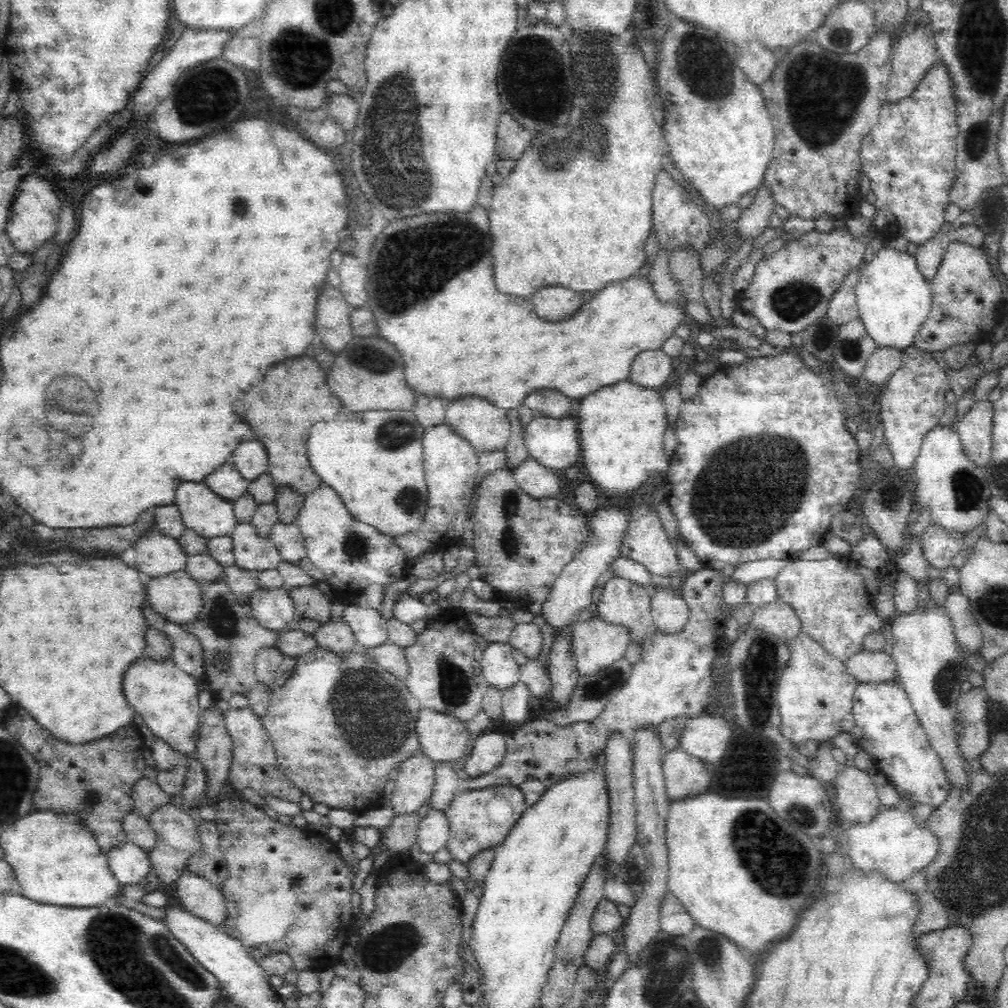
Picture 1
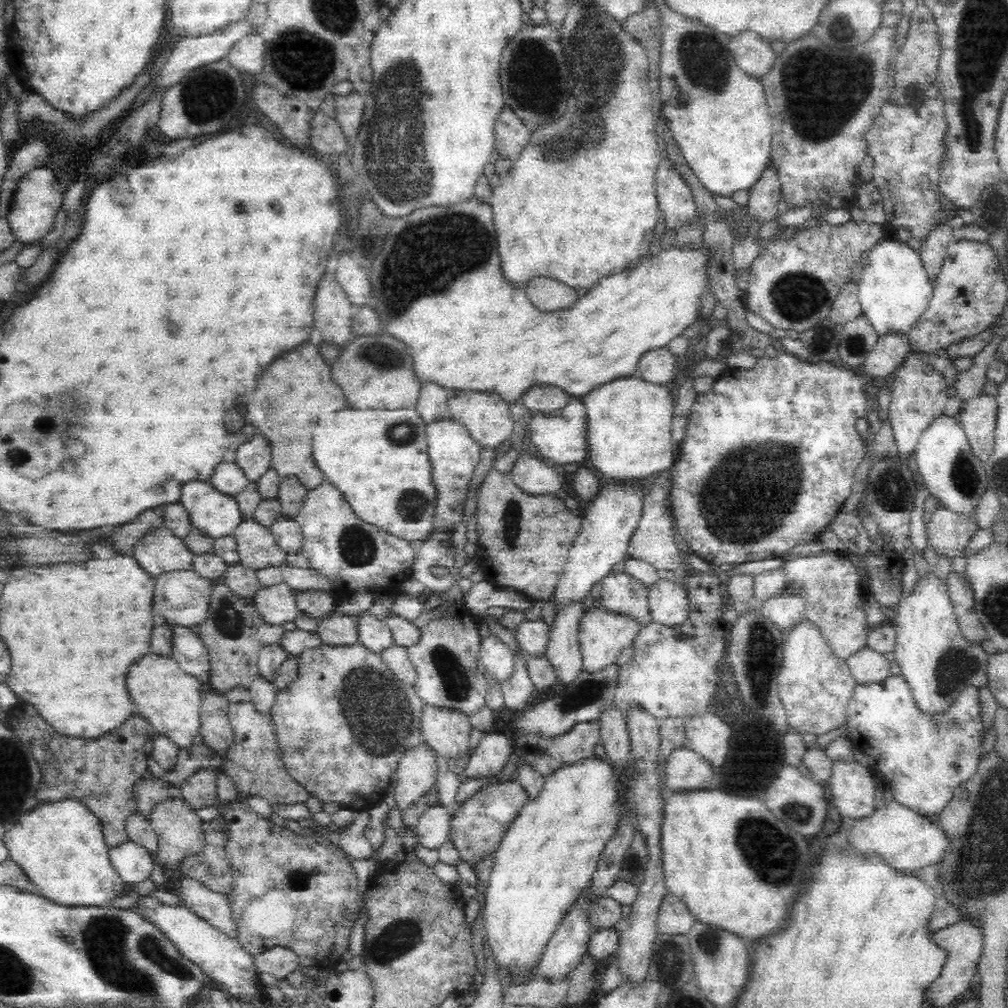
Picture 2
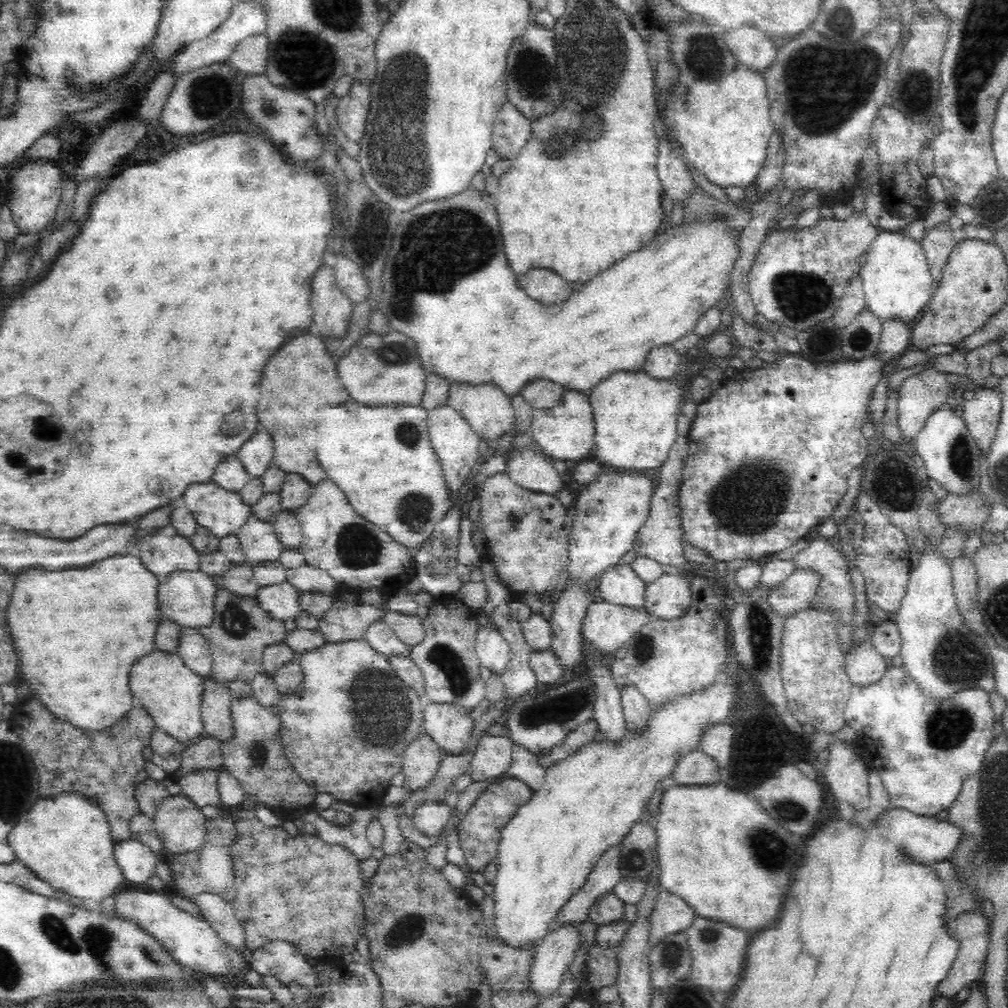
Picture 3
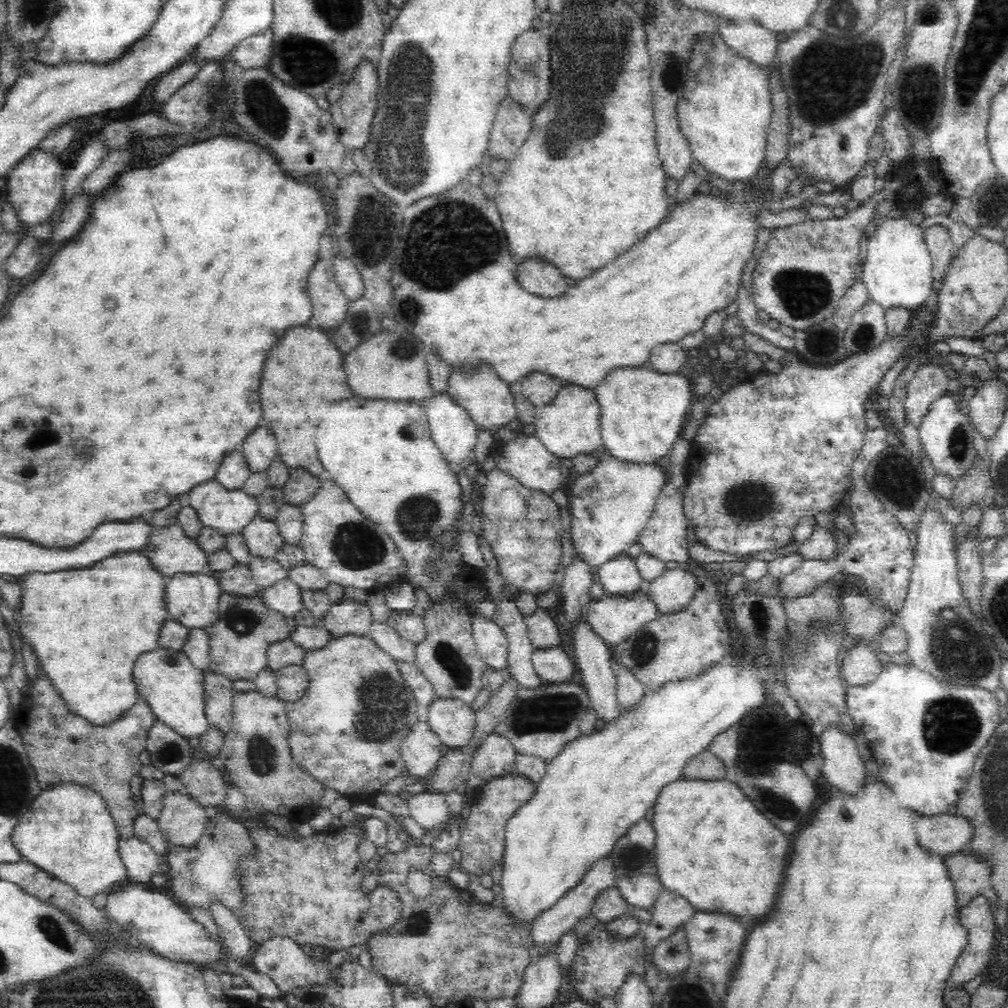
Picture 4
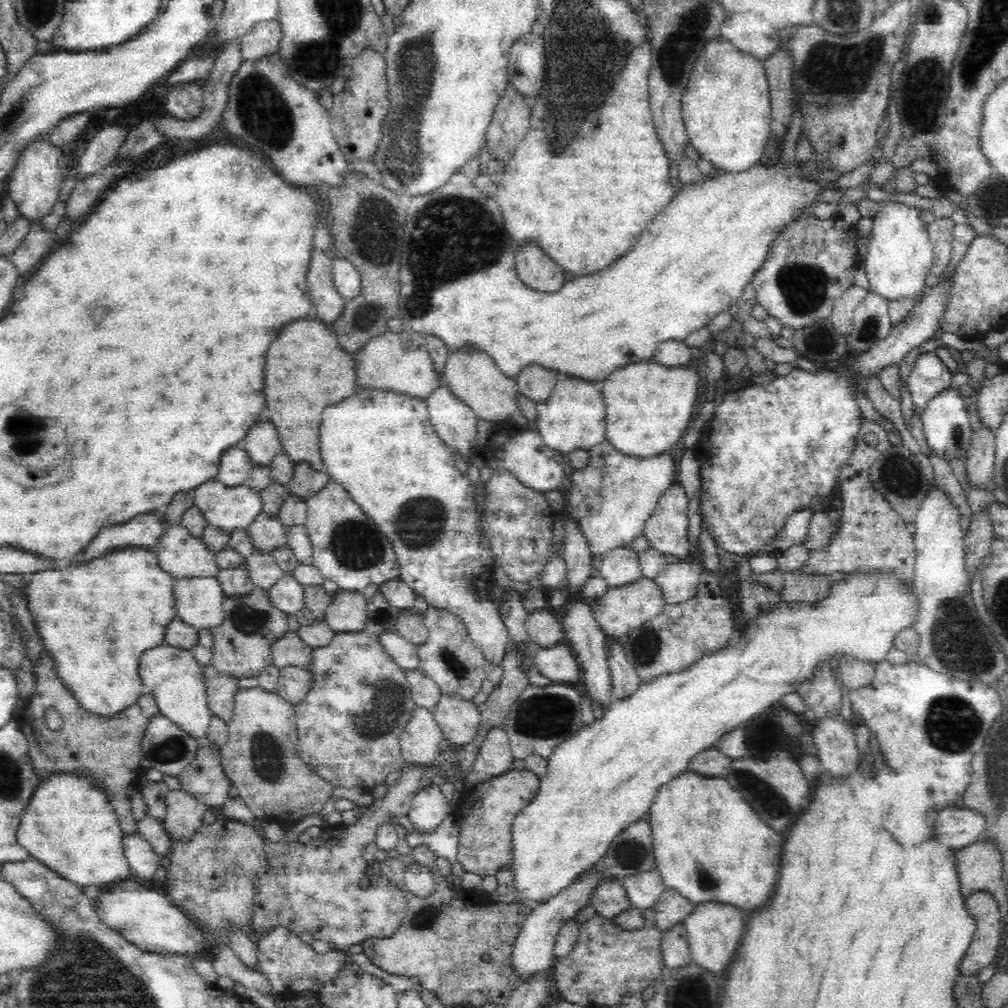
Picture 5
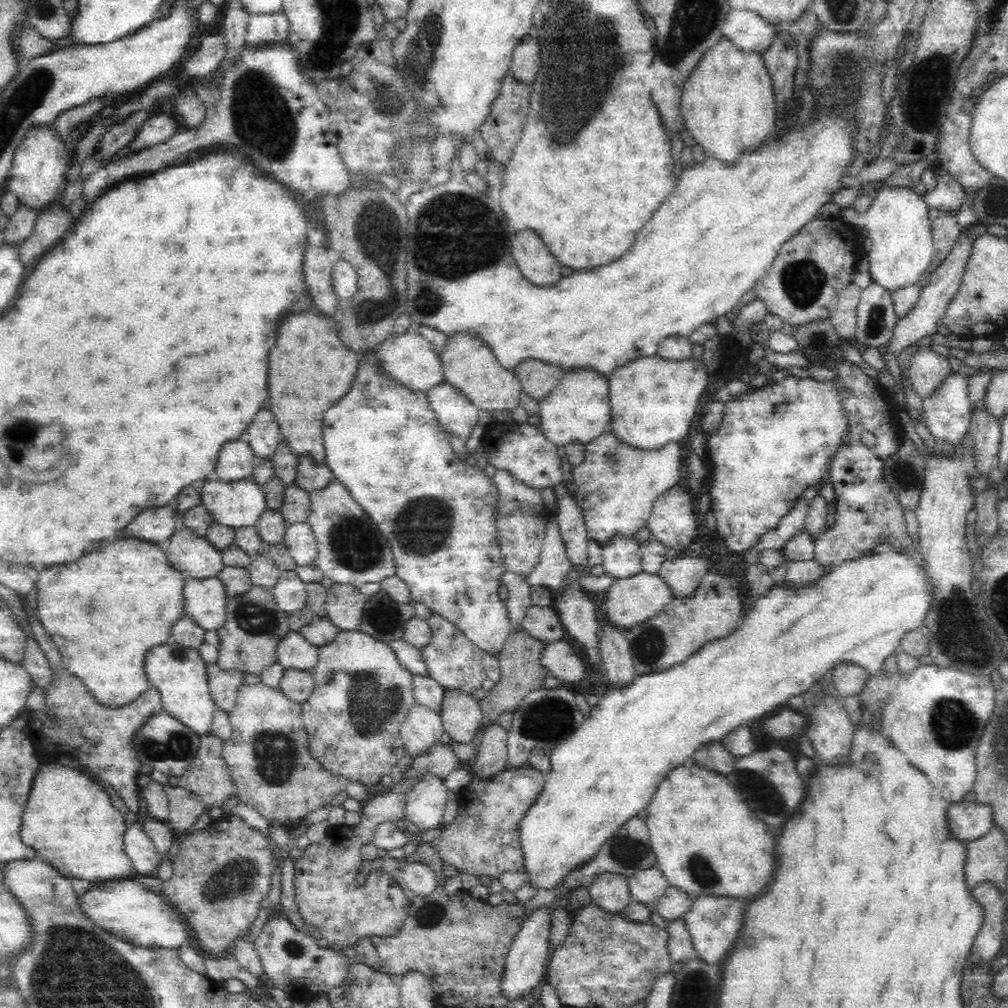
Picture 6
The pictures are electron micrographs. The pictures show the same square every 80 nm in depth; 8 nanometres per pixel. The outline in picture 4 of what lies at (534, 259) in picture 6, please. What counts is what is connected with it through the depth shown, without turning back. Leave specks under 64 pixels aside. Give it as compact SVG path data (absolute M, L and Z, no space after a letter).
M536 260L522 263L517 279L526 292L544 298L563 295L569 289L568 280L554 265Z

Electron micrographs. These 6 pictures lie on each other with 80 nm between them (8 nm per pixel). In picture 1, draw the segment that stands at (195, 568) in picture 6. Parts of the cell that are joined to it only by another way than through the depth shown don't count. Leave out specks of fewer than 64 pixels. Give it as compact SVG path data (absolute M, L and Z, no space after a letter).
M152 528L148 533L137 538L133 545L136 550L134 565L136 570L145 572L151 577L183 570L186 554L176 539L164 536L160 530Z

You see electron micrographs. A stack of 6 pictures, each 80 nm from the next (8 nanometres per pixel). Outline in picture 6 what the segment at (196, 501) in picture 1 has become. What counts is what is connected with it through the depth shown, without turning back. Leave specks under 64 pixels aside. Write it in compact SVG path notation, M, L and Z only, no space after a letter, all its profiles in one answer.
M206 480L197 490L198 504L208 512L212 523L232 530L253 526L266 509L261 488L249 480L234 484Z

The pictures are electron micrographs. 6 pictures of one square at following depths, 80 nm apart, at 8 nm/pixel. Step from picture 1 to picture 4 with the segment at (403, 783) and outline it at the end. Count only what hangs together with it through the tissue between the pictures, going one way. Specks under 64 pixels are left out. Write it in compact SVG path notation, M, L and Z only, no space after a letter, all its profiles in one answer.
M418 705L419 723L412 734L404 740L401 746L401 757L408 774L418 782L424 781L424 776L430 774L438 766L440 745L438 738L426 725L426 706Z

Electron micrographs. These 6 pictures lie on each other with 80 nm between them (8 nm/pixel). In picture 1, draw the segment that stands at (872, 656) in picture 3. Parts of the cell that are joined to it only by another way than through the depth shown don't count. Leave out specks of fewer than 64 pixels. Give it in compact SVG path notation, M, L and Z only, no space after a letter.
M860 651L842 660L857 683L892 683L898 681L894 657L888 652Z

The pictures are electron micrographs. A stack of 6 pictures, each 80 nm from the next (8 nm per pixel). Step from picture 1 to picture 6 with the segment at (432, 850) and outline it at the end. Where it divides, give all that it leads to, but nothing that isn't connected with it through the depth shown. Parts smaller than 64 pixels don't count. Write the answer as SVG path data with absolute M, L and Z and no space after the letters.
M426 777L409 792L405 818L414 822L420 831L436 828L443 819L447 790L442 780Z

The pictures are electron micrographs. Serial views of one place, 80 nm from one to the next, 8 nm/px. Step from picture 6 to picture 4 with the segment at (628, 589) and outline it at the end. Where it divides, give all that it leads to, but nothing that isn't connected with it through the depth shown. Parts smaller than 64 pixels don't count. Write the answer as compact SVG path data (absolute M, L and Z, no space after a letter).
M645 584L638 598L617 600L603 597L591 600L586 606L584 623L610 652L614 650L614 646L638 632L657 615L656 609L644 594L646 592Z

